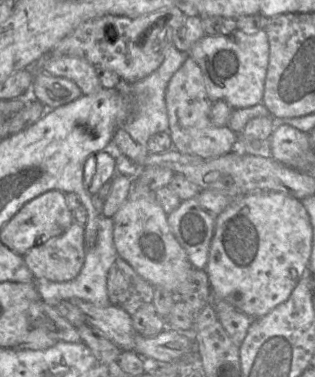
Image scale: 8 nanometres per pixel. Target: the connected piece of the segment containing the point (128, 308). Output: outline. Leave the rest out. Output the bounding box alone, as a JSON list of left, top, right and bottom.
[107,256,153,315]

